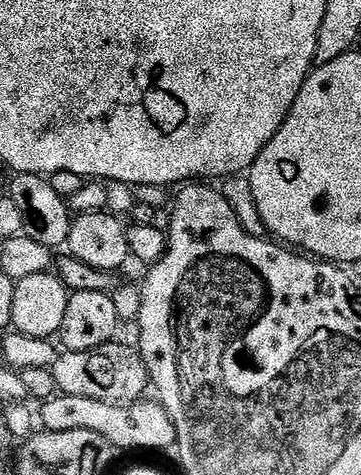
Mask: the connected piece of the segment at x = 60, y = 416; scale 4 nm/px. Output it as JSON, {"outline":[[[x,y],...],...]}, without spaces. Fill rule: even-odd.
{"outline":[[[67,394],[48,399],[42,405],[45,407],[39,410],[39,422],[44,429],[55,432],[99,432],[99,436],[103,436],[110,447],[118,446],[121,450],[165,450],[168,446],[170,449],[177,441],[173,421],[160,401],[149,401],[114,404]]]}

